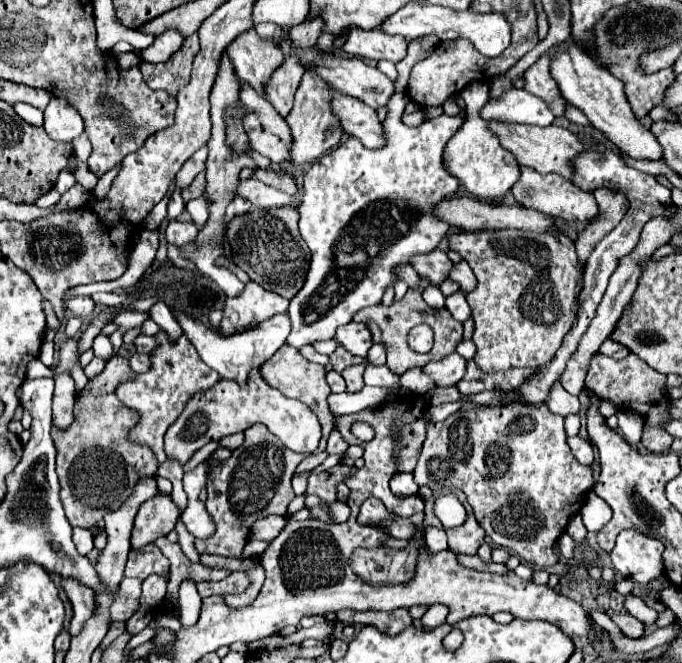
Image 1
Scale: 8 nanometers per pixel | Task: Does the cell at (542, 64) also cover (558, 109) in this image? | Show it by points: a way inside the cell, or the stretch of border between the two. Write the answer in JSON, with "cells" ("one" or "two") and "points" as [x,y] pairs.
{"cells":"one","points":[[548,95]]}

